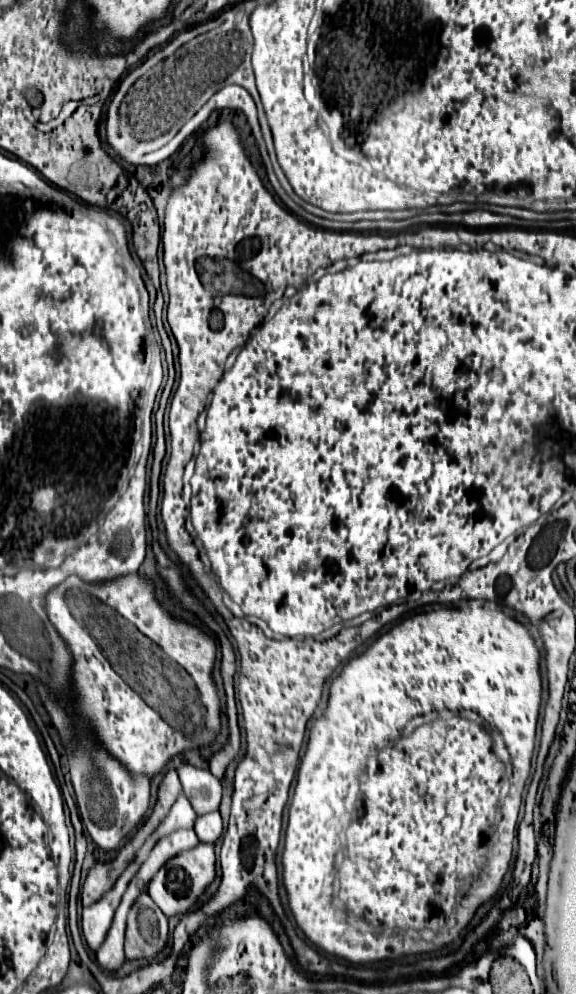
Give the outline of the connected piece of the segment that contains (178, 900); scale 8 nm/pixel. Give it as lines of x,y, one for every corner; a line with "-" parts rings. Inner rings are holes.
199,842
195,848
187,852
179,852
179,856
173,856
159,872
153,876
151,884
147,886
147,892
159,904
159,908
165,912
165,916
175,916
175,914
185,914
197,898
203,894
203,890
213,882
215,878
215,854
213,854
213,844
203,844

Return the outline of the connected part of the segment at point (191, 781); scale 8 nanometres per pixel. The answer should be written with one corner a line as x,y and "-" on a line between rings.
183,762
177,772
183,784
183,792
187,794
197,814
207,814
219,808
221,782
211,774
211,770
203,770

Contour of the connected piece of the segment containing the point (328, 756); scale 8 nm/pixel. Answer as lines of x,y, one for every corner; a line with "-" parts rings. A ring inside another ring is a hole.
468,600
468,601
462,601
462,602
459,602
459,605
457,605
457,604
455,604
455,605
450,605
450,607
449,607
449,606
447,606
447,605
442,605
442,606
441,606
441,607
438,607
438,606
437,606
437,607
435,607
435,608
434,608
434,609
432,609
432,610
431,610
431,612
425,612
425,614
417,614
417,616
411,616
411,618
407,618
407,620
403,620
403,622
401,622
401,624
397,624
397,626
395,626
395,628
391,628
391,630
389,630
389,632
385,632
385,634
383,634
383,636
379,636
379,638
377,638
377,640
375,640
375,642
373,642
373,644
371,644
371,646
369,646
369,648
367,648
367,650
365,650
365,652
363,652
363,654
361,654
361,656
357,656
357,658
353,658
353,660
351,660
351,662
349,662
349,664
347,664
347,666
345,666
345,668
343,668
343,672
341,672
341,674
339,674
339,676
337,676
337,678
335,678
335,680
333,680
333,682
331,682
331,694
329,694
329,704
327,704
327,710
325,710
325,714
323,714
323,716
321,716
321,718
317,718
317,722
315,722
315,724
313,724
313,728
311,728
311,734
309,734
309,746
307,746
307,752
305,752
305,756
303,756
303,760
301,760
301,766
299,766
299,772
297,772
297,786
295,786
295,794
293,794
293,802
291,802
291,808
289,808
289,826
287,826
287,832
285,832
285,850
283,850
283,884
285,884
285,890
287,890
287,894
289,894
289,906
291,906
291,912
293,912
293,916
295,916
295,922
297,922
297,926
299,926
299,928
301,928
301,930
303,930
303,932
305,932
305,936
307,936
307,938
309,938
309,940
311,940
311,942
313,942
313,944
317,944
317,946
319,946
319,948
321,948
321,950
322,950
322,952
323,952
323,953
325,953
325,954
326,954
326,955
329,955
329,956
331,956
331,952
333,952
333,950
325,950
325,948
339,948
339,942
341,942
341,952
345,952
345,954
351,954
351,952
353,952
353,950
349,950
349,948
351,948
351,946
349,946
349,940
351,940
351,944
355,944
355,940
357,940
357,938
359,938
359,940
361,940
361,936
363,936
363,940
365,940
365,942
371,942
371,936
373,936
373,938
377,938
377,930
379,930
379,932
383,932
383,934
385,934
385,938
387,938
387,942
389,942
389,940
393,940
393,942
391,942
391,946
389,946
389,948
391,948
391,952
389,952
389,958
381,958
381,960
367,960
367,962
353,962
353,960
351,960
351,956
343,956
343,954
341,954
341,956
337,956
337,952
335,952
335,954
332,954
332,955
334,955
334,957
337,957
337,958
339,958
339,959
341,959
341,960
343,960
343,961
346,961
346,960
347,960
347,961
346,961
346,962
349,962
349,963
350,963
350,964
372,964
372,963
375,963
375,962
378,962
378,961
382,961
382,960
390,960
390,961
394,961
394,960
398,960
398,959
399,959
399,958
402,958
402,957
403,957
403,956
406,956
406,955
411,955
411,954
415,954
415,952
429,952
429,950
433,950
433,948
437,948
437,946
435,946
435,944
433,944
433,942
431,942
431,940
425,940
425,938
421,938
421,936
417,936
417,938
413,938
413,936
411,936
411,934
403,934
403,932
401,932
401,931
400,931
400,930
397,930
397,929
392,929
392,930
387,930
387,929
385,929
385,930
381,930
381,928
379,928
379,926
377,926
377,924
375,924
375,925
374,925
374,924
371,924
371,922
369,922
369,920
379,920
379,922
383,922
383,926
389,926
389,928
393,928
393,926
397,926
397,928
403,928
403,930
407,930
407,928
415,928
415,930
421,930
421,928
433,928
433,930
437,930
437,928
441,928
441,926
443,926
443,924
445,924
445,922
443,922
443,920
441,920
441,916
439,916
439,914
435,914
435,912
437,912
437,910
439,910
439,912
443,912
443,914
445,914
445,916
449,916
449,914
451,914
451,912
453,912
453,910
455,910
455,904
457,904
457,898
455,898
455,896
457,896
457,892
459,892
459,888
461,888
461,886
463,886
463,882
465,882
465,880
463,880
463,876
469,876
469,874
471,874
471,876
469,876
469,884
467,884
467,890
463,890
463,892
461,892
461,902
459,902
459,904
457,904
457,910
455,910
455,916
457,916
457,918
455,918
455,924
467,924
467,922
470,922
470,920
471,920
471,919
472,919
472,918
473,918
473,912
475,912
475,910
477,910
477,906
479,906
479,904
483,904
483,903
484,903
484,902
486,902
486,901
489,901
489,900
492,900
492,899
494,899
494,898
495,898
495,896
496,896
496,894
497,894
497,892
498,892
498,890
499,890
499,884
501,884
501,878
503,878
503,874
505,874
505,872
507,872
507,868
509,868
509,860
511,860
511,842
514,842
514,839
515,839
515,838
516,838
516,830
517,830
517,826
518,826
518,816
519,816
519,811
520,811
520,806
521,806
521,794
523,794
523,786
525,786
525,780
527,780
527,776
529,776
529,766
531,766
531,756
533,756
533,746
535,746
535,728
537,728
537,716
539,716
539,704
541,704
541,676
539,676
539,650
537,650
537,646
535,646
535,640
533,640
533,638
531,638
531,634
529,634
529,630
527,630
527,628
525,628
525,626
521,626
521,624
519,624
519,622
518,622
518,621
517,621
517,620
516,620
516,619
515,619
515,618
514,618
514,616
513,616
513,613
512,613
512,612
511,612
511,609
510,609
510,608
508,608
508,607
507,607
507,606
505,606
505,605
504,605
504,604
499,604
499,602
495,602
495,601
493,601
493,602
489,602
489,601
485,601
485,604
484,604
484,602
483,602
483,601
479,601
479,600
477,600
477,601
476,601
476,600
-
441,710
455,710
455,712
461,712
461,710
473,710
473,712
477,712
477,714
479,714
479,716
481,716
481,718
483,718
483,722
485,722
485,724
487,724
487,726
489,726
489,728
491,728
491,730
495,730
495,732
497,732
497,734
499,734
499,736
501,736
501,738
503,738
503,742
505,742
505,746
507,746
507,748
509,748
509,758
511,758
511,766
513,766
513,770
515,770
515,782
511,782
511,788
509,788
509,794
507,794
507,798
503,798
503,802
501,802
501,804
499,804
499,792
501,792
501,784
503,784
503,774
505,774
505,766
503,766
503,764
501,764
501,762
499,762
499,760
497,760
497,758
495,758
495,754
493,754
493,738
491,738
491,736
487,736
487,734
489,734
489,732
487,732
487,730
485,730
485,728
481,728
481,726
477,726
477,724
473,724
473,722
469,722
469,720
465,720
465,718
461,718
461,716
455,716
455,718
453,718
453,720
447,720
447,722
439,722
439,720
435,720
435,722
433,722
433,724
425,724
425,726
421,726
421,728
417,728
417,730
415,730
415,732
413,732
413,734
411,734
411,736
401,736
401,734
403,734
403,730
405,730
405,726
407,726
407,724
409,724
409,722
411,722
411,718
415,718
415,716
421,716
421,714
427,714
427,712
441,712
-
391,742
397,742
397,744
395,744
395,746
393,746
393,748
385,748
385,746
389,746
389,744
391,744
-
493,830
495,830
495,834
497,834
497,836
495,836
495,838
493,838
493,842
491,842
491,846
489,846
489,850
487,850
487,848
485,848
485,842
489,842
489,840
491,840
491,836
493,836

